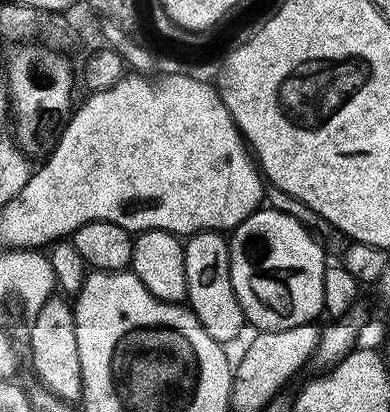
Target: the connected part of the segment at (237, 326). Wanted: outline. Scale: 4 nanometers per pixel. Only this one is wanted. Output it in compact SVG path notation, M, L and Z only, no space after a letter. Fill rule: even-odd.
M219 231L192 233L186 238L183 250L187 284L186 304L201 323L201 327L205 327L209 335L213 335L218 345L230 346L230 341L235 341L242 335L243 325L248 324L248 319L231 283L228 238Z

